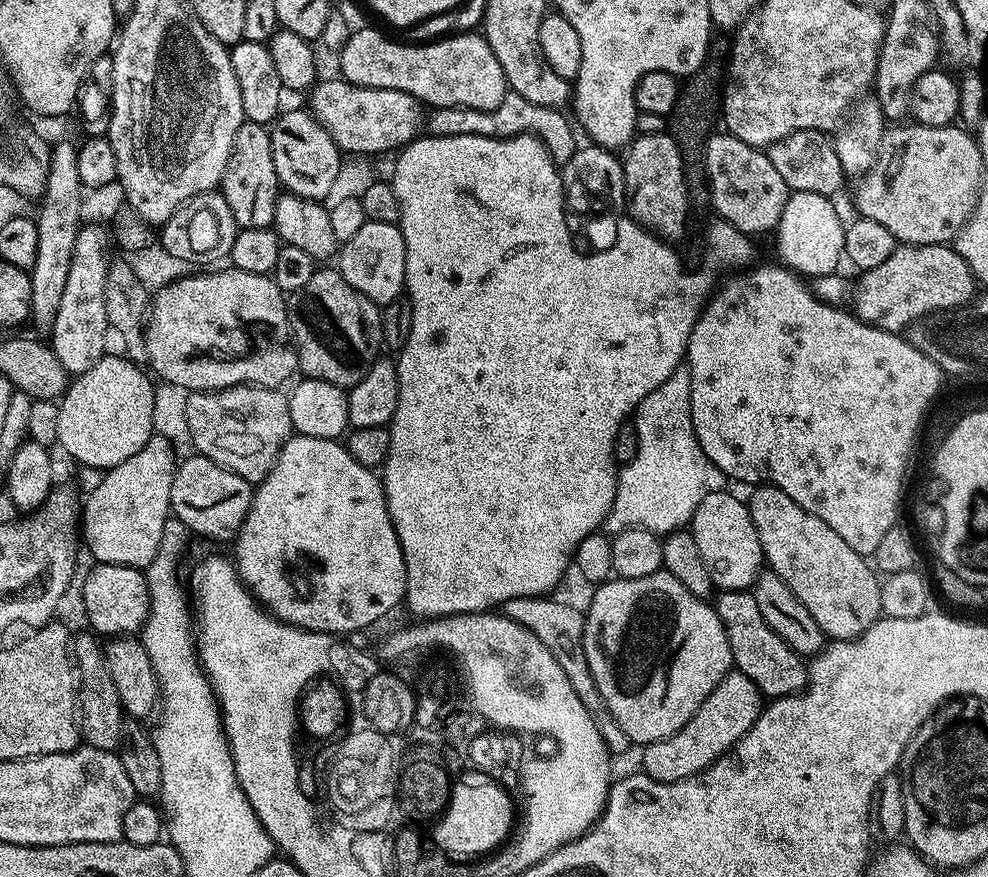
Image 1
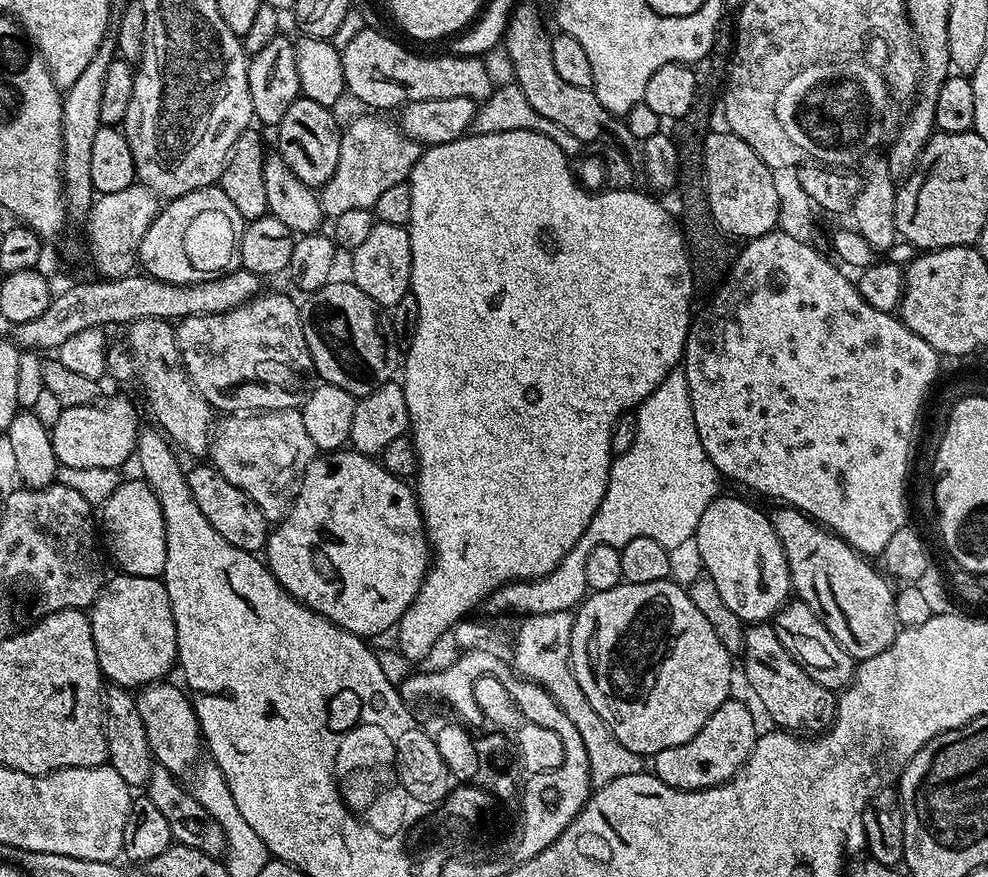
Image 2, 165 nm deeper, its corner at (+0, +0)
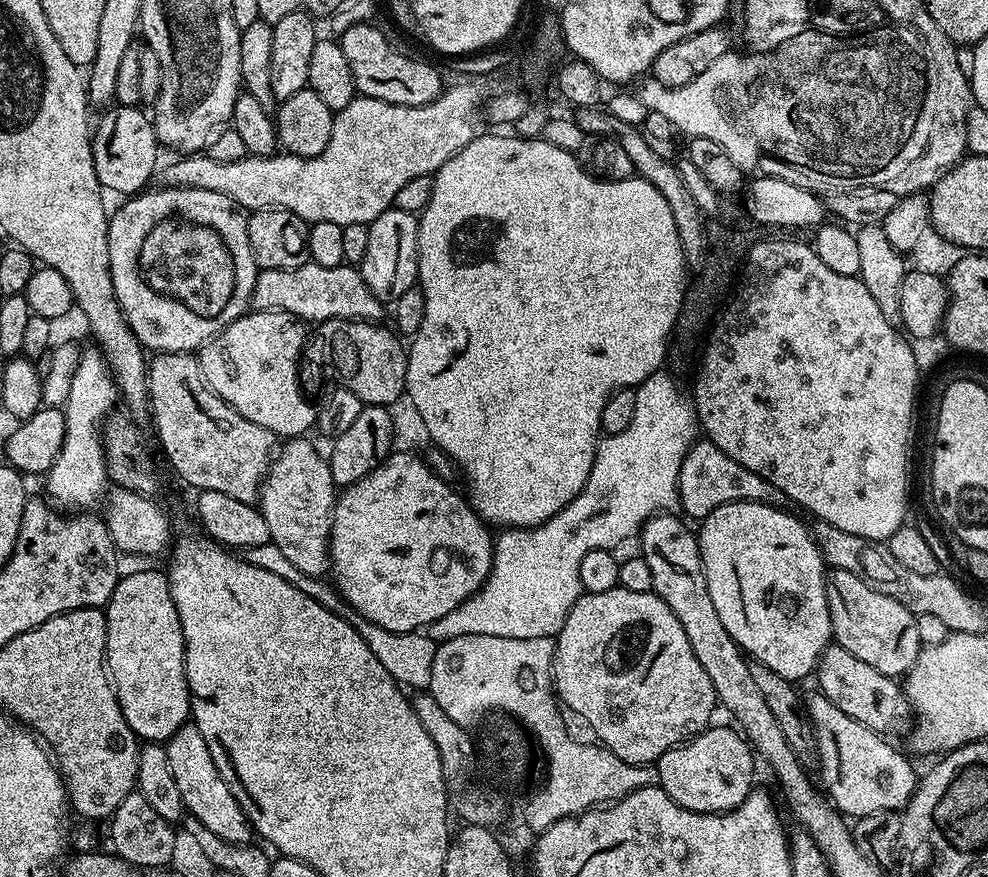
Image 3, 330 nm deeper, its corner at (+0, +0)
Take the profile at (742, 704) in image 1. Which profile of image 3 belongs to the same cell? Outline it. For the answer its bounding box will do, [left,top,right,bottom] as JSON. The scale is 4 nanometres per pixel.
[654,726,756,812]

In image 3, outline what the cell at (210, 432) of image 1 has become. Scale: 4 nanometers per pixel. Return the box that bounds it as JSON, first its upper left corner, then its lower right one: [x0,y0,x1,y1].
[258,438,338,577]

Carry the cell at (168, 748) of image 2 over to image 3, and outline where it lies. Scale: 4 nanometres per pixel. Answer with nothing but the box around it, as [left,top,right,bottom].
[166,722,254,844]

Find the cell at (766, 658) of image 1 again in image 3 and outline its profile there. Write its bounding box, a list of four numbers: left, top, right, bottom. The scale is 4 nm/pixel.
[806,694,918,818]

